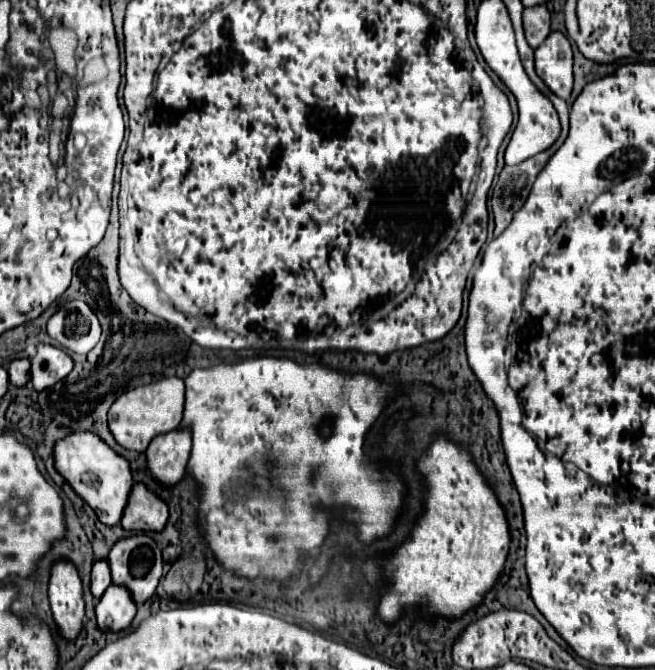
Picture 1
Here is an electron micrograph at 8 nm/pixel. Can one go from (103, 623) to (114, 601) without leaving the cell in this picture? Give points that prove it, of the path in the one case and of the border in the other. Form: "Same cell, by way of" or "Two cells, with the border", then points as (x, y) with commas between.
Same cell, by way of (102, 616)

